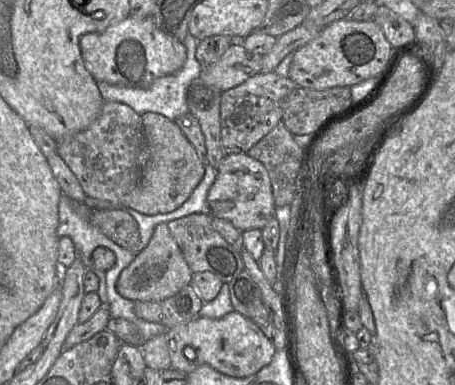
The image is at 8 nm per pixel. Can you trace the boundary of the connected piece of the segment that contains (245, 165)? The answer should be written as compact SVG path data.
M247 153L226 155L207 194L211 216L228 220L240 231L262 229L275 216L271 180L265 166Z

